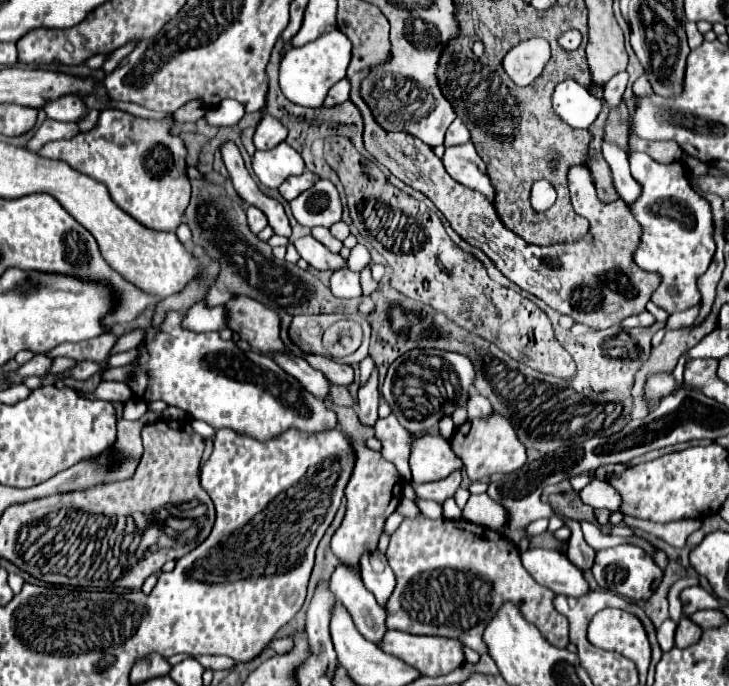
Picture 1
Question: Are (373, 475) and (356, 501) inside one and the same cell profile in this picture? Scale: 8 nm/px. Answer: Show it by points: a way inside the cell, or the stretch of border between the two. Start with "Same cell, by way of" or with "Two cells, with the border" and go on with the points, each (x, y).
Same cell, by way of (364, 488)

